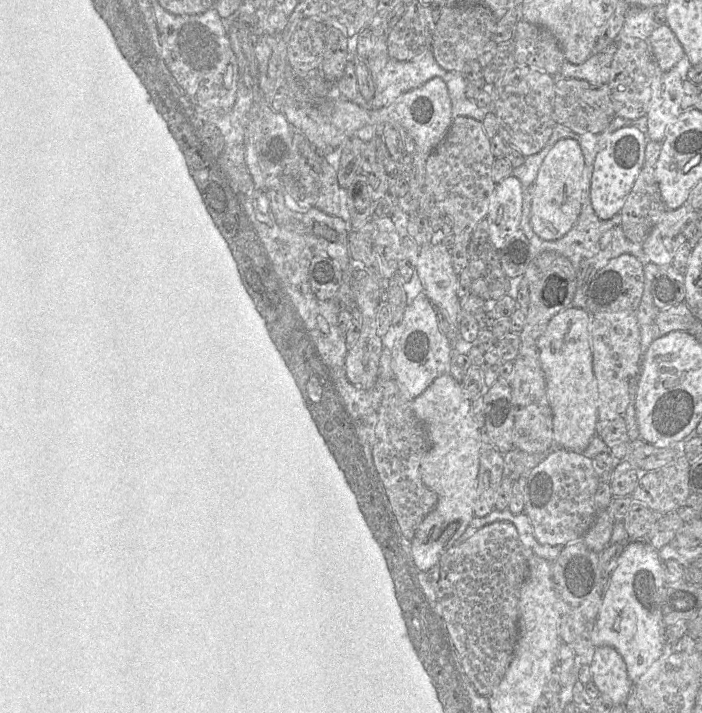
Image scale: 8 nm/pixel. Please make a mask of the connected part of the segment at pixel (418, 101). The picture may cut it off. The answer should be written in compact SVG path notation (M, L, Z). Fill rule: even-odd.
M434 77L424 84L403 93L400 97L381 108L373 108L359 92L353 100L360 107L369 110L367 124L390 124L401 133L407 133L414 141L418 153L429 155L445 138L452 122L452 104L446 83L439 77Z

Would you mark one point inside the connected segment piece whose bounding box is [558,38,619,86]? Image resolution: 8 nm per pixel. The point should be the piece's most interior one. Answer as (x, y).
(596, 69)

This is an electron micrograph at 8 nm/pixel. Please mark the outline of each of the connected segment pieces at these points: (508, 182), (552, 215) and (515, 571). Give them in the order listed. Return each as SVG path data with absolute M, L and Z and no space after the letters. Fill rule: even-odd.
M513 175L496 184L487 216L489 242L496 250L507 246L520 229L523 189L520 180Z
M575 139L556 142L544 159L532 198L530 220L534 232L543 240L554 241L566 235L578 220L582 208L584 155Z
M495 522L479 529L458 547L450 547L437 565L418 575L426 588L427 601L439 618L449 644L455 650L465 673L482 696L489 697L505 676L519 637L519 599L528 578L529 559L534 553L520 541L516 527L509 522Z

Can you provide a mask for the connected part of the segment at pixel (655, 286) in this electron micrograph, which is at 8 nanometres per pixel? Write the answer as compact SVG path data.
M672 264L661 266L653 279L651 294L659 310L685 302L684 275Z

